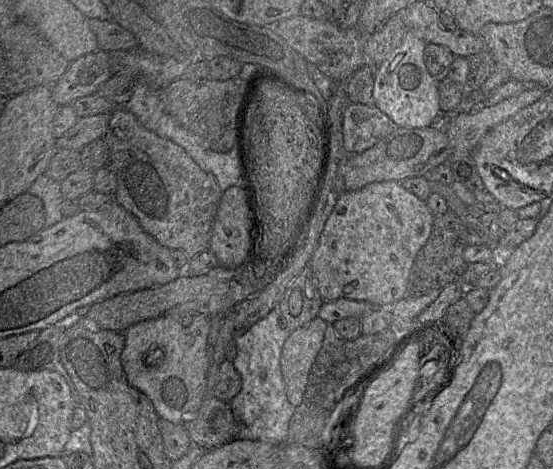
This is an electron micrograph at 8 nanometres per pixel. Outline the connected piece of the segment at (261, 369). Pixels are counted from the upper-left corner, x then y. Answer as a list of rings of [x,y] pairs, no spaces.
[[[274,307],[244,334],[234,338],[237,355],[233,361],[242,381],[239,393],[229,402],[237,421],[234,439],[258,440],[281,445],[288,437],[289,422],[296,407],[288,400],[281,372],[280,357],[286,339],[293,331],[280,326],[281,310]]]

